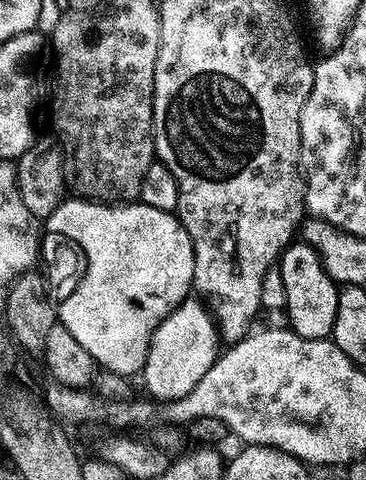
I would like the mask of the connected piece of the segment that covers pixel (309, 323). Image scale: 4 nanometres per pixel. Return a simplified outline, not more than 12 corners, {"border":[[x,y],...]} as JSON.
{"border":[[306,243],[285,248],[278,272],[291,332],[328,339],[340,289]]}

